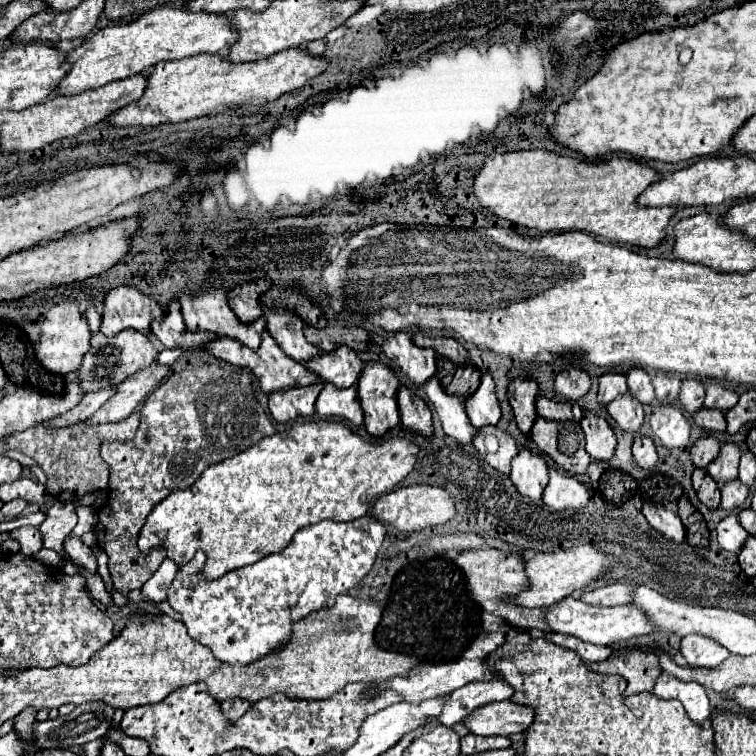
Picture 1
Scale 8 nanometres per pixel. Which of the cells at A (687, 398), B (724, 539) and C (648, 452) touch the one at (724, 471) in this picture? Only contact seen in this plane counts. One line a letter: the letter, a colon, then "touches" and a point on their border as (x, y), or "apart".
A: apart
B: apart
C: apart

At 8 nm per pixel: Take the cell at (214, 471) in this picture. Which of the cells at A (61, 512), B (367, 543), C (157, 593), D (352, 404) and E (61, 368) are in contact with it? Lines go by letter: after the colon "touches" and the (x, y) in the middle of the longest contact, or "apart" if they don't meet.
A: apart
B: touches (260, 558)
C: touches (173, 562)
D: touches (338, 420)
E: apart

